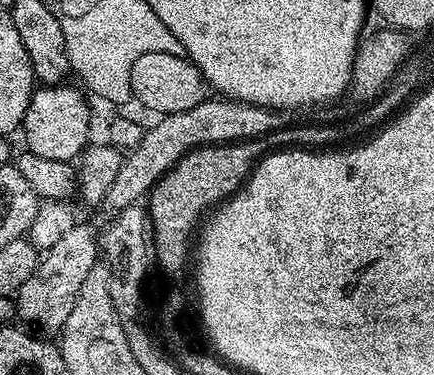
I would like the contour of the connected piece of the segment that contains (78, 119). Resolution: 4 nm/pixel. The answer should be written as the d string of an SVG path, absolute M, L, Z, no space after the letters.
M40 86L31 95L29 109L23 118L21 136L23 135L24 141L27 142L26 150L37 153L37 157L71 163L78 160L88 146L87 134L91 131L90 125L87 124L91 119L91 111L87 108L88 96L78 86L71 86Z

